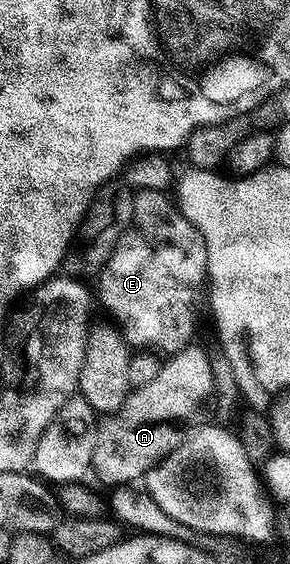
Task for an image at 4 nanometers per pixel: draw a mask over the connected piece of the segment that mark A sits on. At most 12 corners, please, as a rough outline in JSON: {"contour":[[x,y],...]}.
{"contour":[[188,344],[97,427],[94,476],[130,486],[212,400]]}

